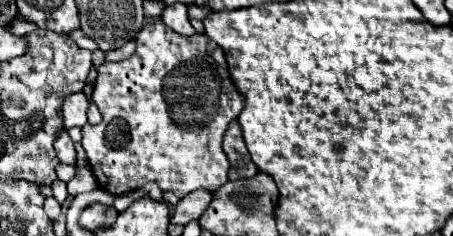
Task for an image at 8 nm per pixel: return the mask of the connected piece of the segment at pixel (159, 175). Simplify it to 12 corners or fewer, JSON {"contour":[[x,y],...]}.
{"contour":[[145,23],[81,128],[101,189],[227,183],[245,107],[205,33]]}

